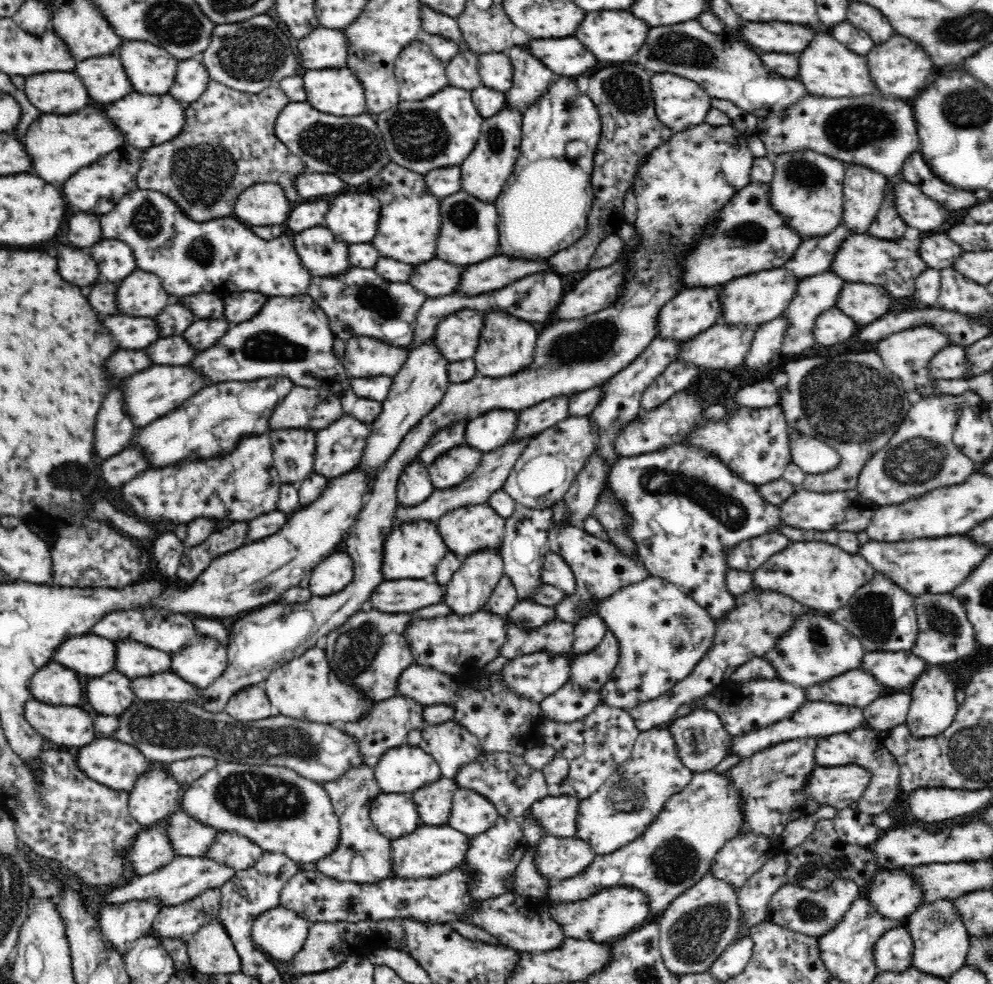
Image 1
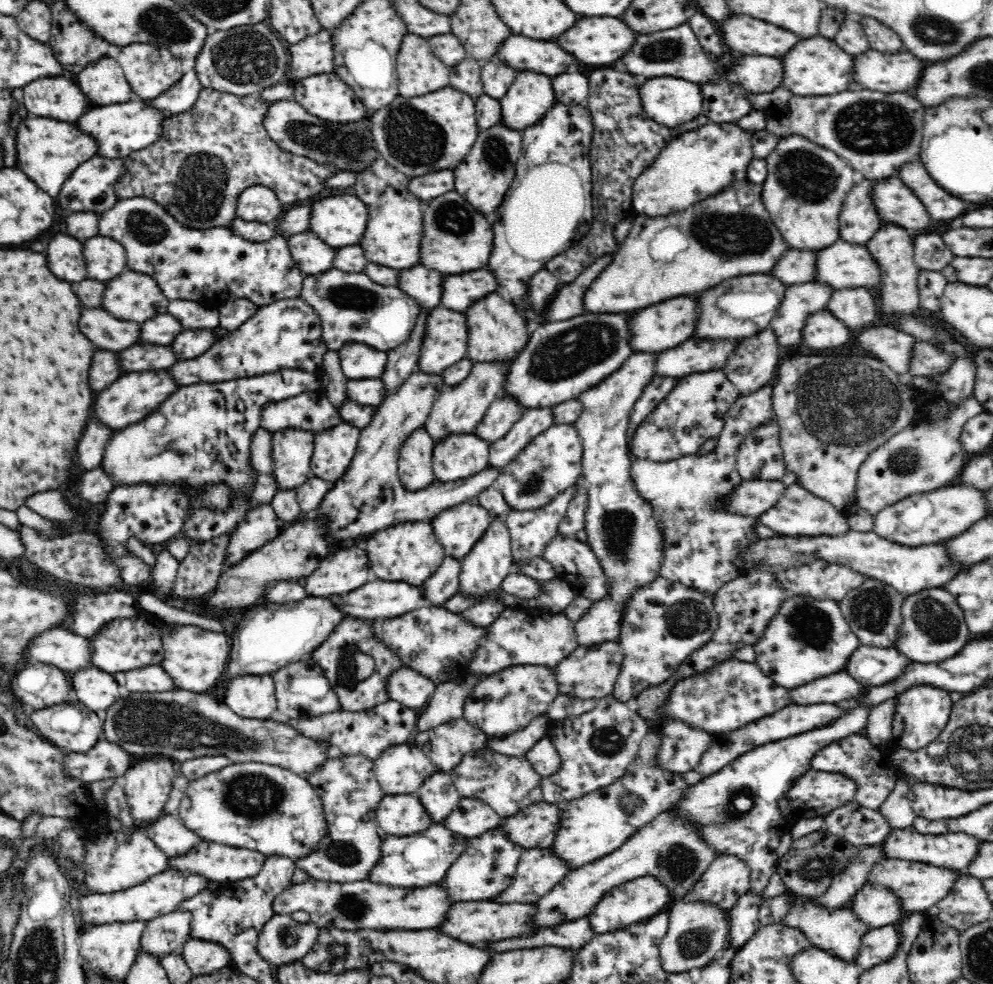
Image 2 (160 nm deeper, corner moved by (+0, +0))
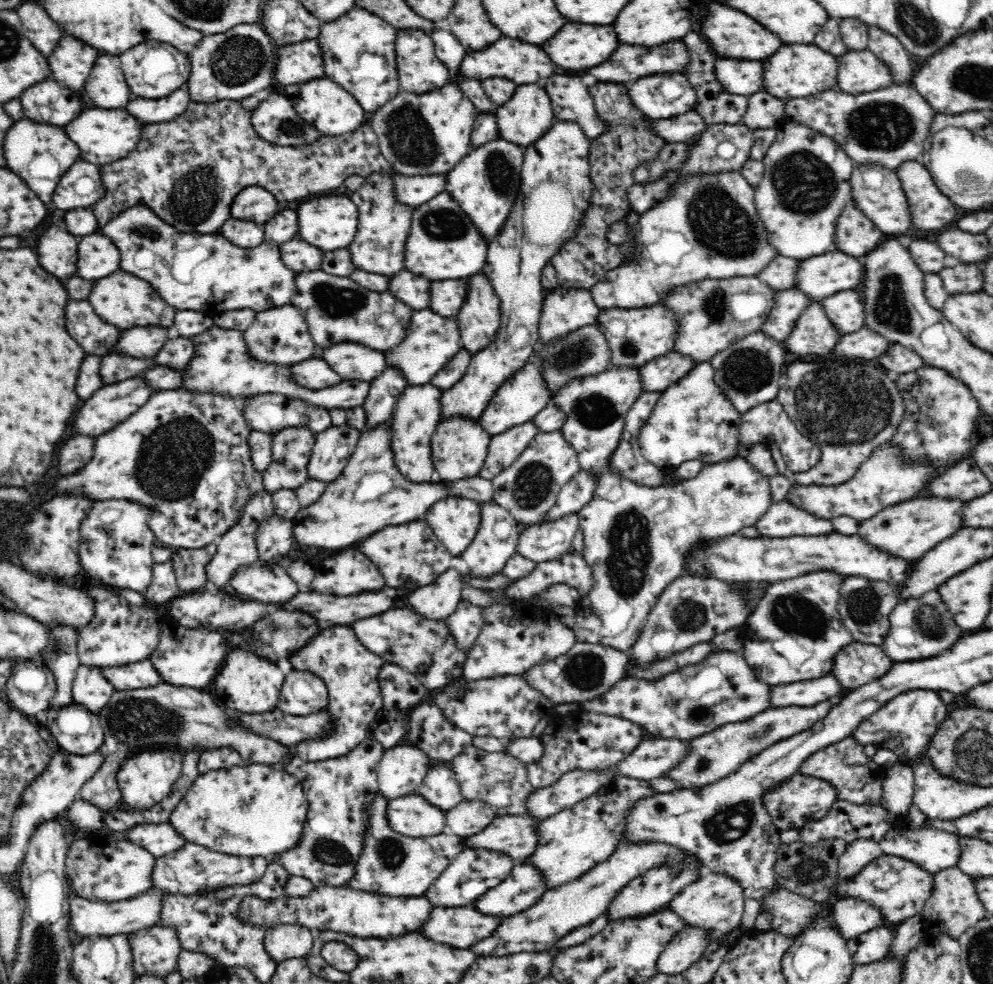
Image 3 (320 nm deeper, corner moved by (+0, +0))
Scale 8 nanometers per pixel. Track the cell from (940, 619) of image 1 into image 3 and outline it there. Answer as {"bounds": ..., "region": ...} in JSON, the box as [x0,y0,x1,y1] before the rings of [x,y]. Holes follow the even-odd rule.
{"bounds":[880,590,965,663],"region":[[[937,590],[898,603],[888,620],[890,628],[880,646],[893,663],[933,658],[951,648],[956,640],[965,635],[964,629],[956,624],[952,613],[940,601],[940,593]]]}

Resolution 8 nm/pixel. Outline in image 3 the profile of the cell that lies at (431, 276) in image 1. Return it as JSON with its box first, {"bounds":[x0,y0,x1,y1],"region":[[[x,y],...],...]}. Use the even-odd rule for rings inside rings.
{"bounds":[387,269,430,310],"region":[[[406,269],[390,277],[387,290],[413,310],[428,309],[430,304],[430,282]]]}

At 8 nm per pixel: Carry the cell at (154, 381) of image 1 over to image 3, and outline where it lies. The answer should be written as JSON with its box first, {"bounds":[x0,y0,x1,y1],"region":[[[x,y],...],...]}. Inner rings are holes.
{"bounds":[72,377,153,436],"region":[[[132,377],[112,385],[103,385],[92,398],[88,398],[80,406],[76,420],[72,420],[72,430],[82,436],[103,435],[144,407],[153,394],[153,389],[147,386],[140,377]]]}

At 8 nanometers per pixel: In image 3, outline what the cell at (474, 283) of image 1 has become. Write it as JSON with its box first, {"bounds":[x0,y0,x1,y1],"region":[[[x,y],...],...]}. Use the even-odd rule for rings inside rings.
{"bounds":[428,280,466,318],"region":[[[442,280],[442,282],[432,282],[430,288],[432,288],[432,298],[428,308],[442,317],[455,318],[466,298],[466,281]]]}

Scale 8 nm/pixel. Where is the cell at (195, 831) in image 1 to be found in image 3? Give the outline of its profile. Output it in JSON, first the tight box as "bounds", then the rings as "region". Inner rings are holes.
{"bounds":[125,823,184,858],"region":[[[144,823],[125,832],[128,841],[144,848],[155,858],[161,858],[184,846],[184,839],[176,833],[172,823]]]}

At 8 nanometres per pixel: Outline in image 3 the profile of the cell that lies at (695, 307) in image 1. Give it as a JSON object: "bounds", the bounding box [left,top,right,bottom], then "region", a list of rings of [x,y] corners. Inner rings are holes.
{"bounds":[597,305,678,368],"region":[[[645,305],[638,308],[602,308],[597,316],[598,329],[606,337],[610,349],[610,368],[640,368],[651,360],[664,356],[674,348],[678,321],[664,305]]]}

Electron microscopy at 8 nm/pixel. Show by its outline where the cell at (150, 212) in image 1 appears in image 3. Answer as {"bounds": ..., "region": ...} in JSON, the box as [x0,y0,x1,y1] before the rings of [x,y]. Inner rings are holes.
{"bounds":[102,205,296,316],"region":[[[144,205],[122,211],[106,223],[102,234],[112,238],[118,247],[119,268],[148,281],[178,311],[193,310],[214,316],[250,308],[259,313],[290,305],[296,294],[295,272],[282,263],[279,244],[276,243],[263,240],[254,248],[240,248],[219,232],[209,235],[180,232]]]}

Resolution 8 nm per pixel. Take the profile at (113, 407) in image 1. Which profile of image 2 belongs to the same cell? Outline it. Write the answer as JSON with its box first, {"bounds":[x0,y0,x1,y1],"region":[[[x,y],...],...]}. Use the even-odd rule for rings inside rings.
{"bounds":[76,418,112,470],"region":[[[90,418],[84,436],[76,448],[76,466],[80,470],[94,470],[100,467],[108,440],[112,438],[112,430]]]}

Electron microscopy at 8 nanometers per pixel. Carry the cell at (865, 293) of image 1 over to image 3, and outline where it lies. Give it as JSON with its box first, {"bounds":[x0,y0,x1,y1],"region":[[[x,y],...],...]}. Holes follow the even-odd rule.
{"bounds":[820,289,865,335],"region":[[[854,289],[827,296],[820,303],[832,325],[842,335],[856,332],[865,326],[862,298]]]}

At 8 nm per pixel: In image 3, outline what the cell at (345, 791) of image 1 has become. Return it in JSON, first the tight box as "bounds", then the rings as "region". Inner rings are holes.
{"bounds":[269,733,385,887],"region":[[[368,733],[366,738],[342,756],[316,762],[294,760],[285,770],[300,781],[308,812],[300,842],[294,848],[272,855],[269,862],[284,868],[290,877],[310,880],[315,887],[343,887],[355,874],[364,847],[366,806],[378,796],[377,766],[385,748]]]}

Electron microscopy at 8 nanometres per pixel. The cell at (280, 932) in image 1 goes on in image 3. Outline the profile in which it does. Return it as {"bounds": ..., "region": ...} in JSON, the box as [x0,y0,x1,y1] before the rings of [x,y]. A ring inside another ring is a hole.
{"bounds":[263,925,316,963],"region":[[[283,925],[265,932],[263,945],[268,956],[279,963],[288,959],[302,959],[310,954],[316,934],[302,926]]]}

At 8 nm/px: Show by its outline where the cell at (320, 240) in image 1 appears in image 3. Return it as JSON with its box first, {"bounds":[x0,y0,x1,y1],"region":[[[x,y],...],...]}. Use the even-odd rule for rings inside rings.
{"bounds":[279,240,323,273],"region":[[[289,240],[279,245],[279,249],[282,263],[295,273],[321,269],[323,252],[312,248],[304,240]]]}

